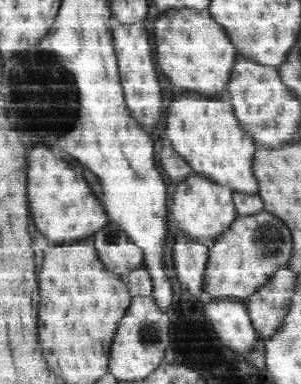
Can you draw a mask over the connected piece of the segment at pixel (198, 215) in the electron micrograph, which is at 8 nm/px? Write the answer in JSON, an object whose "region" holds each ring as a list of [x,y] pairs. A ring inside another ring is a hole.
{"region":[[[191,174],[176,186],[171,208],[172,218],[177,222],[181,232],[189,238],[204,243],[213,242],[223,232],[229,230],[239,216],[232,199],[233,194],[234,190],[227,185],[217,184],[199,174]]]}

